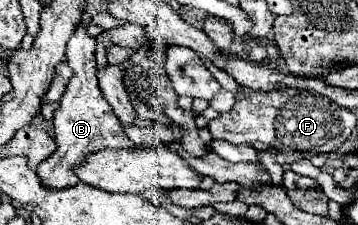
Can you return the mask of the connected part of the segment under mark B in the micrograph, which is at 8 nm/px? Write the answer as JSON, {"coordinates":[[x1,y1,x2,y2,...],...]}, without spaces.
{"coordinates":[[79,25,67,43,67,63,73,69,73,77,69,79,65,93,61,97,61,107,53,115,55,125,55,141,57,151,39,163,37,175,43,185,49,189,65,189,73,187,79,177,73,173,73,165,81,165,87,155,97,153,101,149,133,149,135,143,123,133,121,121,115,117,111,105,103,99,97,85,97,63,95,63,95,39,87,35,87,29]]}

